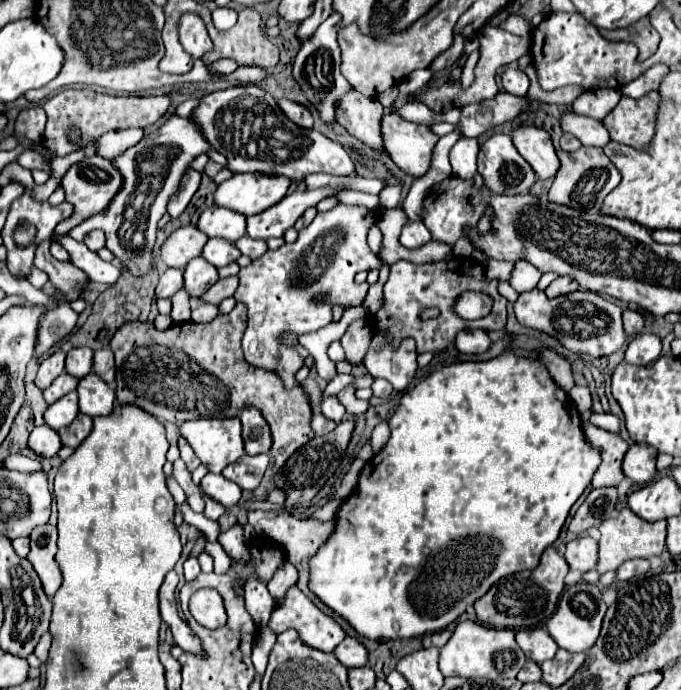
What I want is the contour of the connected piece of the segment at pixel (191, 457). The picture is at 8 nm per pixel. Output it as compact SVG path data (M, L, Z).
M180 438L180 440L178 440L178 448L180 448L182 460L186 462L188 470L190 470L190 472L194 472L194 470L200 466L200 460L198 460L198 456L194 454L194 450L190 448L190 444L188 444L184 438Z

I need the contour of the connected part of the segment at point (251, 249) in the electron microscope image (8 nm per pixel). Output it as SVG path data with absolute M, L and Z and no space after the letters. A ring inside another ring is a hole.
M244 236L244 238L236 240L236 242L234 242L234 246L236 246L236 248L238 248L242 254L250 256L252 260L260 258L260 256L262 256L262 254L268 250L264 240L254 240L254 238L250 238L250 236Z

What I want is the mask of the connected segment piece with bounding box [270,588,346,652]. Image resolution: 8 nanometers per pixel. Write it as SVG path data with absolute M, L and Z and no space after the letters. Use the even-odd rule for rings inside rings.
M292 588L282 606L276 606L270 618L270 628L278 634L288 628L296 628L302 642L322 652L334 652L346 638L342 626L326 616L304 592Z

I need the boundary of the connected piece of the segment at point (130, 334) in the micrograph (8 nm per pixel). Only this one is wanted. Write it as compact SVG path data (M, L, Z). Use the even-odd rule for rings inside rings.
M242 302L234 306L230 314L218 316L214 322L196 324L184 322L174 324L168 330L156 330L152 322L126 322L116 330L110 340L110 348L116 358L116 402L118 404L136 404L142 410L156 416L160 422L172 422L180 426L186 420L198 418L234 418L244 406L256 406L272 430L272 450L274 466L280 470L284 462L306 442L314 438L310 428L310 406L304 390L296 386L294 390L284 390L280 378L264 368L248 366L242 358L240 340L246 330L248 310Z

